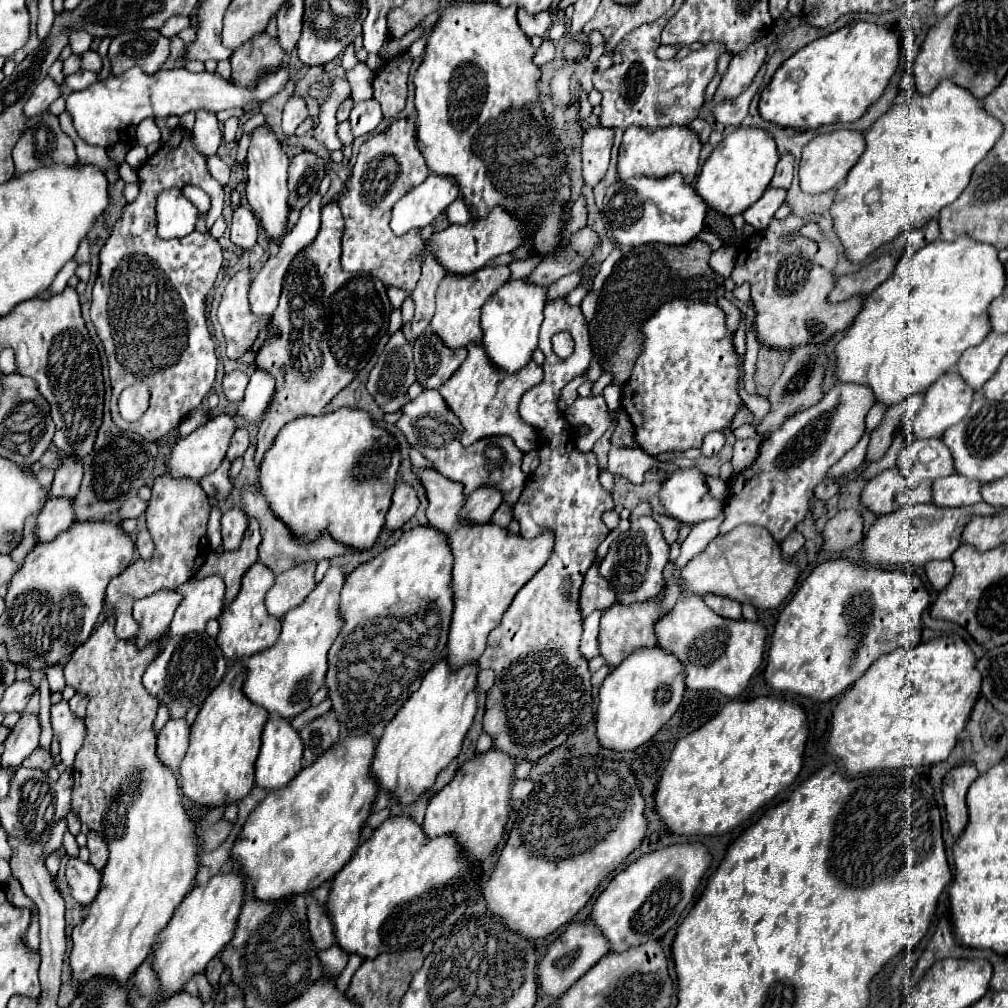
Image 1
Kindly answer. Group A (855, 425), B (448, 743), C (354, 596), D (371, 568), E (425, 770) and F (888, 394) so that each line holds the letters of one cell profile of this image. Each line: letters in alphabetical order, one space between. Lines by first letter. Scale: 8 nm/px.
A
B E
C D
F

